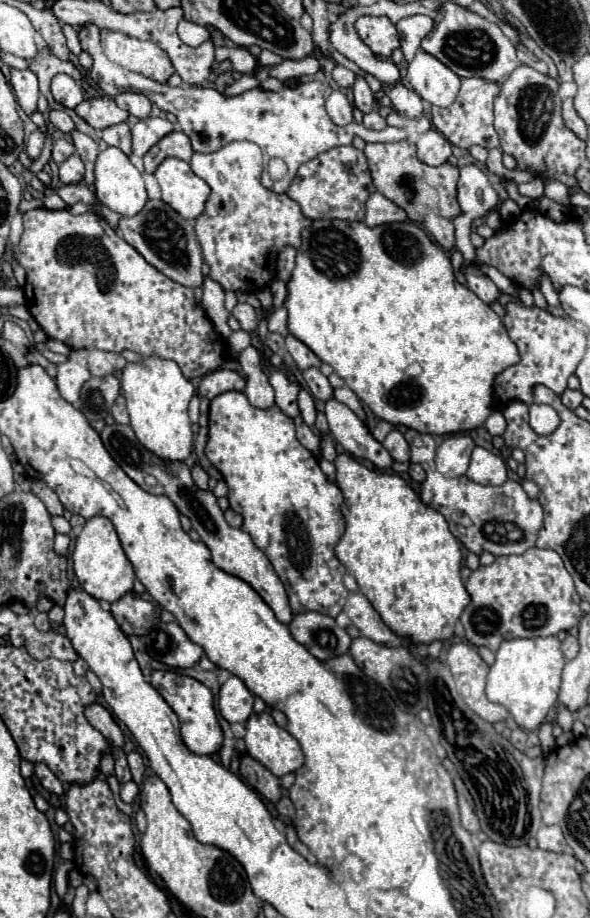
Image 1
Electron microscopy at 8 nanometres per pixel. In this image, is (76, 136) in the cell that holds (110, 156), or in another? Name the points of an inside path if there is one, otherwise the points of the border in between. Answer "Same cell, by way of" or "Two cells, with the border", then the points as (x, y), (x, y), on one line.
Two cells, with the border (93, 189), (95, 182), (94, 168), (97, 160), (97, 155), (99, 155), (100, 151)

